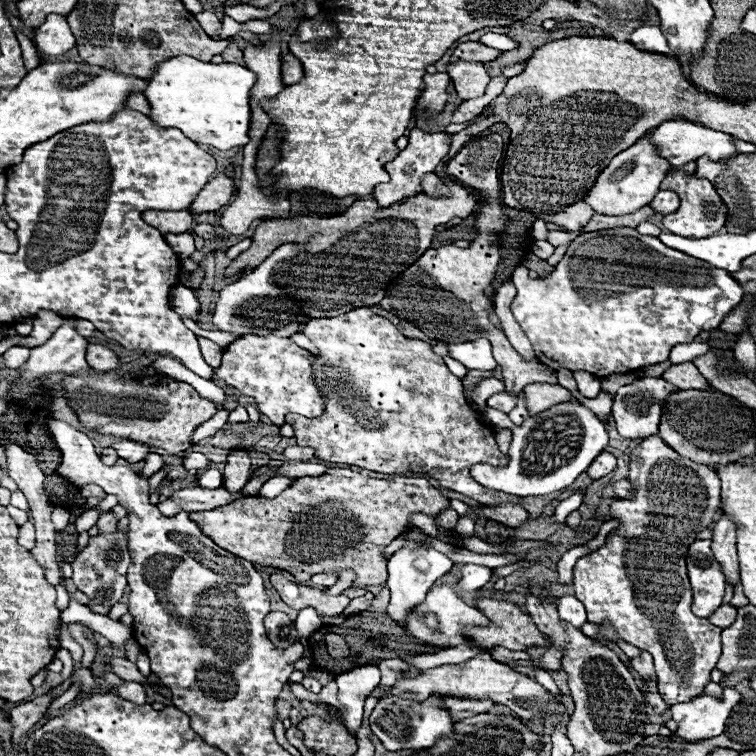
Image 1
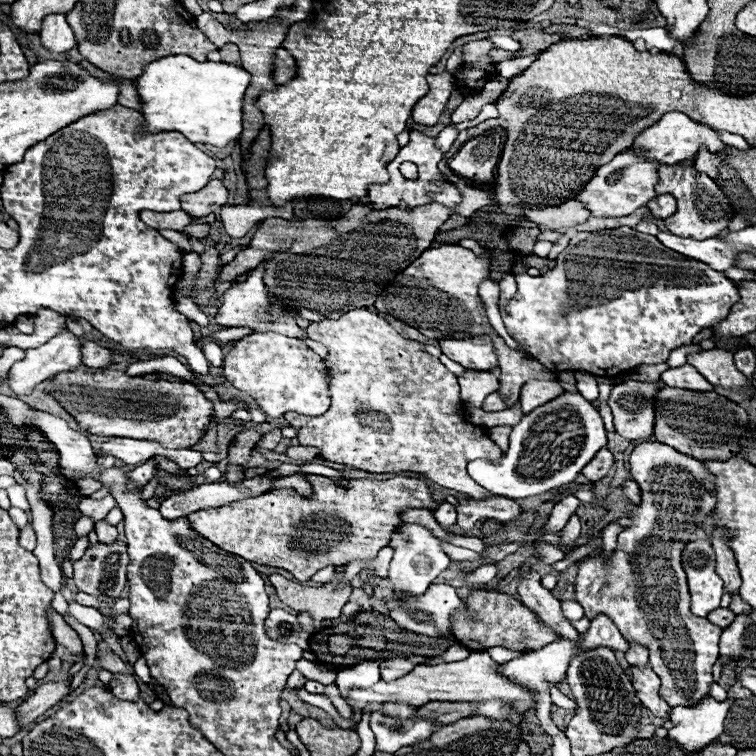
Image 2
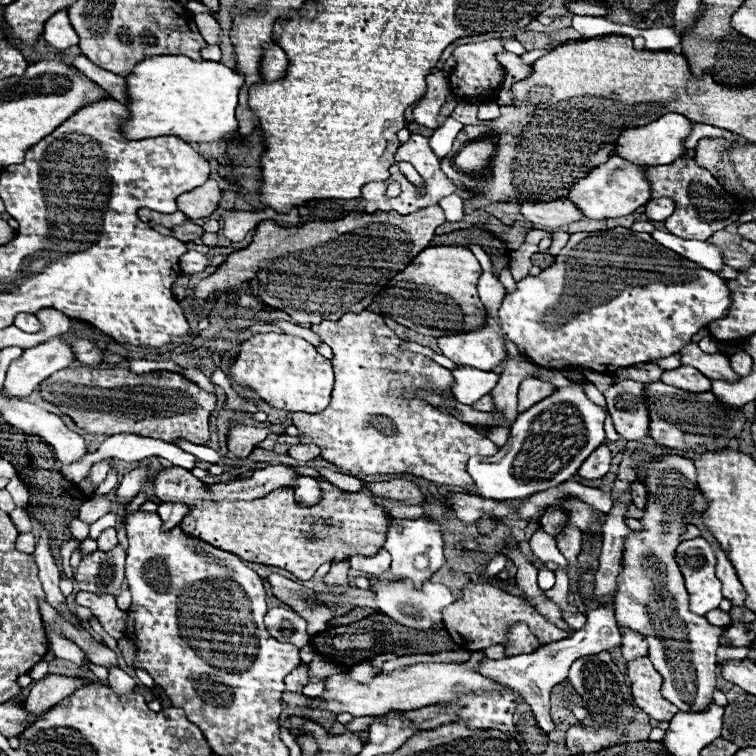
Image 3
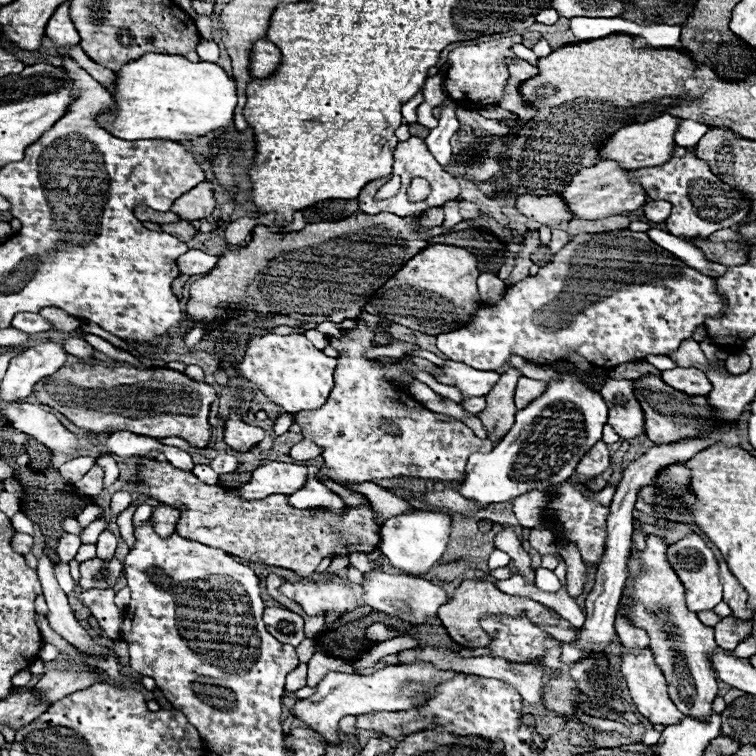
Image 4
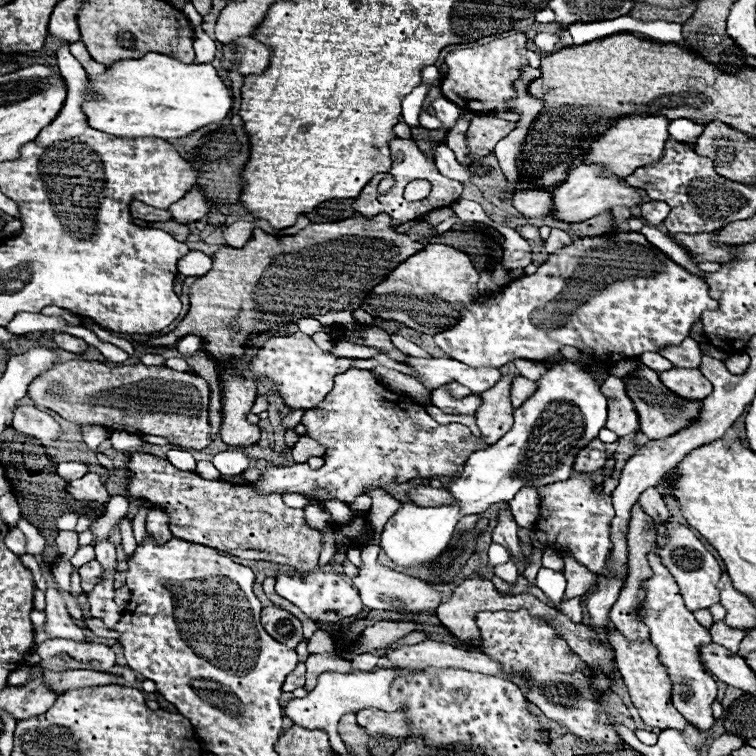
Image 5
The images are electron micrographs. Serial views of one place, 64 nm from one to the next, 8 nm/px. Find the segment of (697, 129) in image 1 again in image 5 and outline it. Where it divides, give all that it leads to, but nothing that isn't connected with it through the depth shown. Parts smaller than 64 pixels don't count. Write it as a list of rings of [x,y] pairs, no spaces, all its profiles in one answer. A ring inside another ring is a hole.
[[[626,114],[618,116],[602,134],[598,134],[590,150],[582,156],[584,164],[598,164],[608,170],[608,176],[630,176],[636,168],[656,162],[662,156],[664,142],[668,140],[668,120],[664,116],[638,116],[638,114]]]

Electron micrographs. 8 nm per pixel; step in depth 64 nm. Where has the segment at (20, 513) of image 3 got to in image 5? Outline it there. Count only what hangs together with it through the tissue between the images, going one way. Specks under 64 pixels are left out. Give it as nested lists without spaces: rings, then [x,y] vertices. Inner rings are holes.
[[[20,520],[16,528],[20,528],[24,532],[24,536],[26,536],[26,554],[40,556],[42,550],[44,550],[44,542],[46,540],[38,534],[38,530],[30,522],[26,522],[26,520]]]

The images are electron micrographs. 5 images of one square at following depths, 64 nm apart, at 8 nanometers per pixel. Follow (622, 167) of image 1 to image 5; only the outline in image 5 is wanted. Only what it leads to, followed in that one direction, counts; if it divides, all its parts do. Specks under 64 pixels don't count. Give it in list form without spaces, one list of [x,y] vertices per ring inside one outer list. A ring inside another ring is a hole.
[[[584,164],[570,170],[568,178],[552,190],[552,212],[550,212],[552,220],[582,222],[582,220],[588,220],[596,214],[608,212],[612,206],[632,208],[640,202],[636,188],[628,186],[618,176],[598,176],[598,170],[600,170],[598,166],[584,166]]]

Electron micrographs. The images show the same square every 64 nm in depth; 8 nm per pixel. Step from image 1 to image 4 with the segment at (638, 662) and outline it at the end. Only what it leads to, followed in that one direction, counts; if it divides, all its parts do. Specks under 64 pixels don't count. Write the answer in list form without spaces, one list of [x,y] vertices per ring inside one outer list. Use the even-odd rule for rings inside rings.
[[[618,608],[618,612],[616,612],[614,628],[616,628],[616,634],[618,634],[618,638],[620,638],[620,642],[622,642],[624,648],[646,648],[646,646],[648,646],[648,634],[646,634],[642,628],[634,626],[634,624],[620,612],[620,608]]]

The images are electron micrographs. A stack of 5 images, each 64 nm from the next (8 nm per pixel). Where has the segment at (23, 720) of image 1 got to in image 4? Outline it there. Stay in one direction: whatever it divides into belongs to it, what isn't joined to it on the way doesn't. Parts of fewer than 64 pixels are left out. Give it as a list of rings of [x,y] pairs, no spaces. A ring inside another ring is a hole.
[[[50,670],[44,672],[40,682],[34,686],[36,694],[42,694],[50,704],[56,700],[76,692],[84,690],[96,682],[102,682],[104,678],[96,672],[62,672],[62,670]]]

